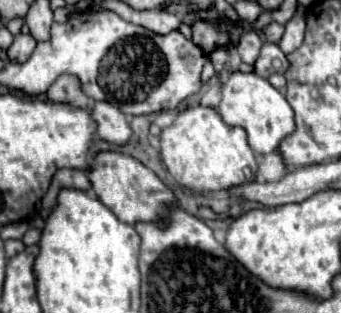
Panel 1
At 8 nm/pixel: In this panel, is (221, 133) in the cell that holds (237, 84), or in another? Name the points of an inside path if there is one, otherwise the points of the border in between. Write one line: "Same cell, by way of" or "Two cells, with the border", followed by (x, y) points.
Two cells, with the border (216, 109), (226, 125), (242, 127), (246, 131), (248, 145), (255, 154)

